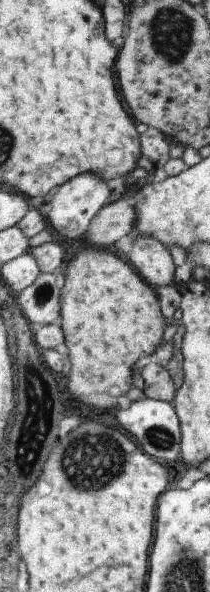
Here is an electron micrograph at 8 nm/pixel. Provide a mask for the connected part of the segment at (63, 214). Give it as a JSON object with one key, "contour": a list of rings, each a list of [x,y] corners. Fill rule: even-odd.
{"contour":[[[83,173],[74,177],[70,183],[65,183],[58,193],[54,194],[47,212],[46,219],[50,222],[50,229],[55,229],[66,239],[78,239],[85,233],[88,222],[96,215],[96,212],[106,204],[108,189],[105,182],[93,173]]]}

